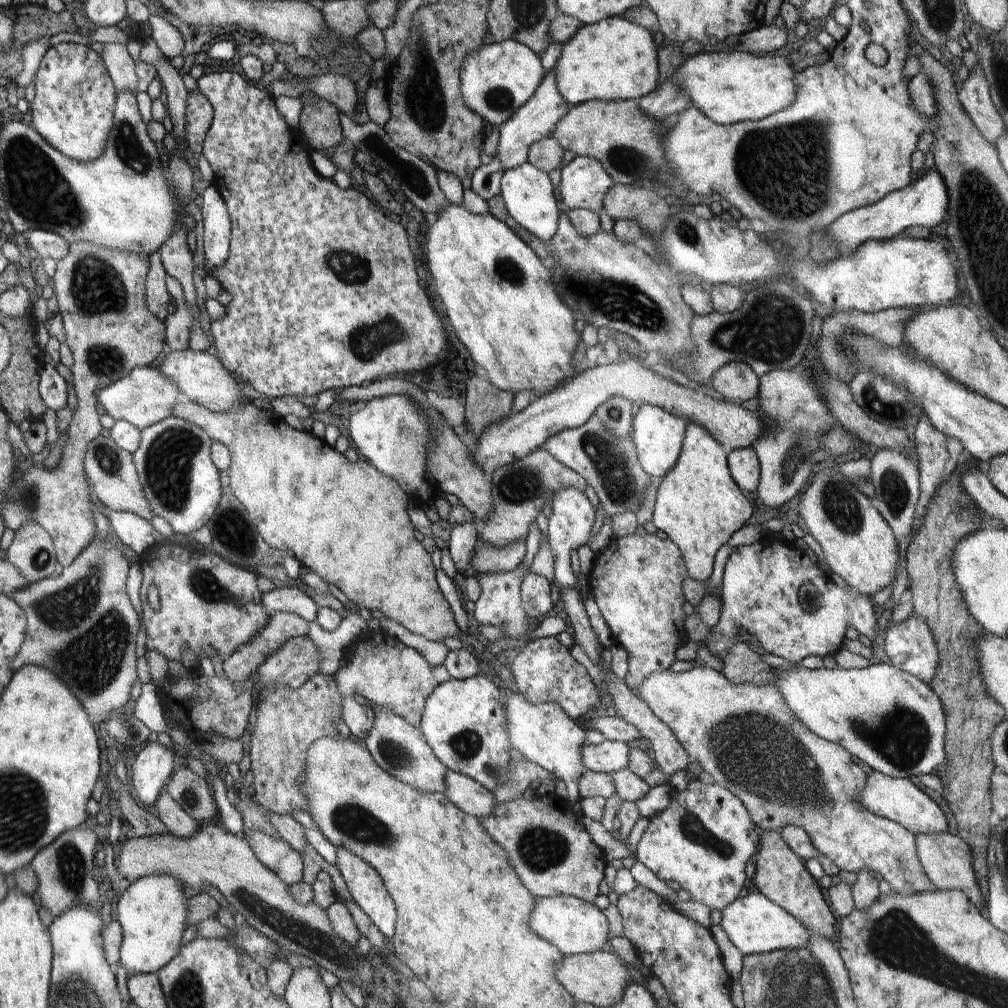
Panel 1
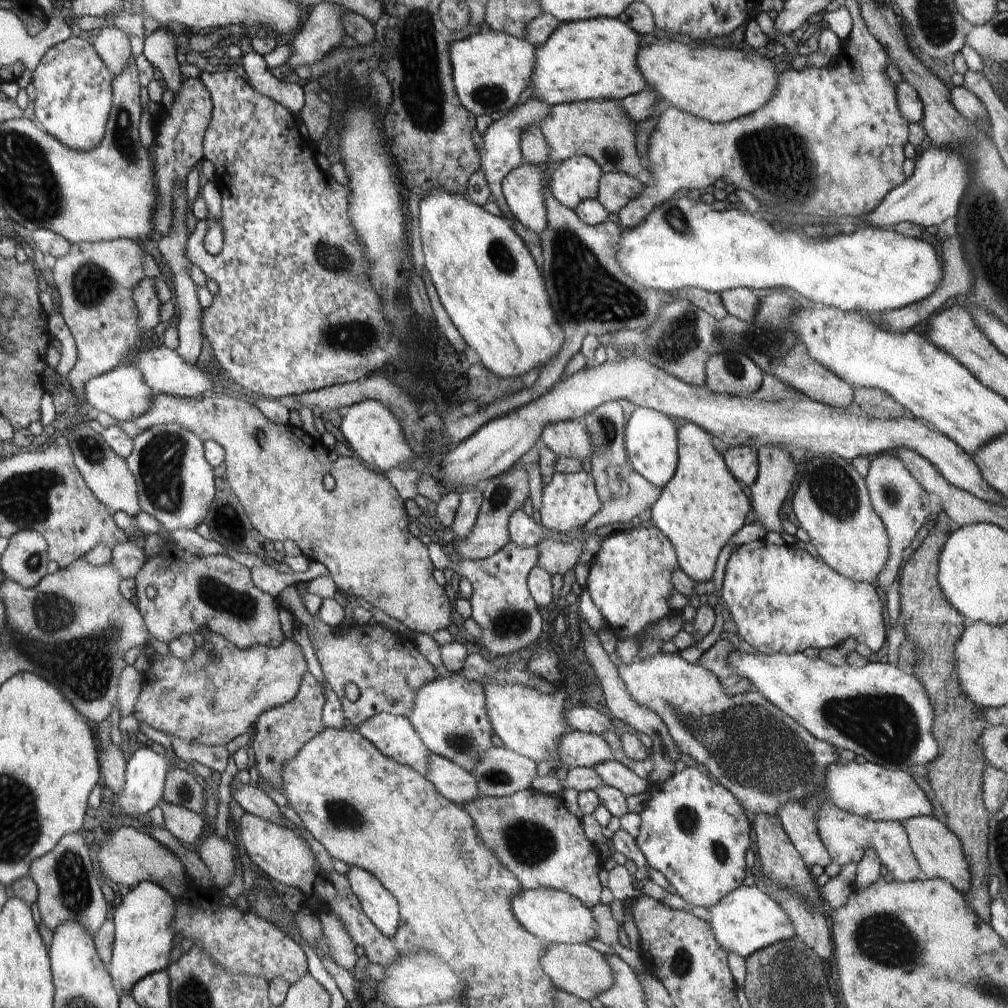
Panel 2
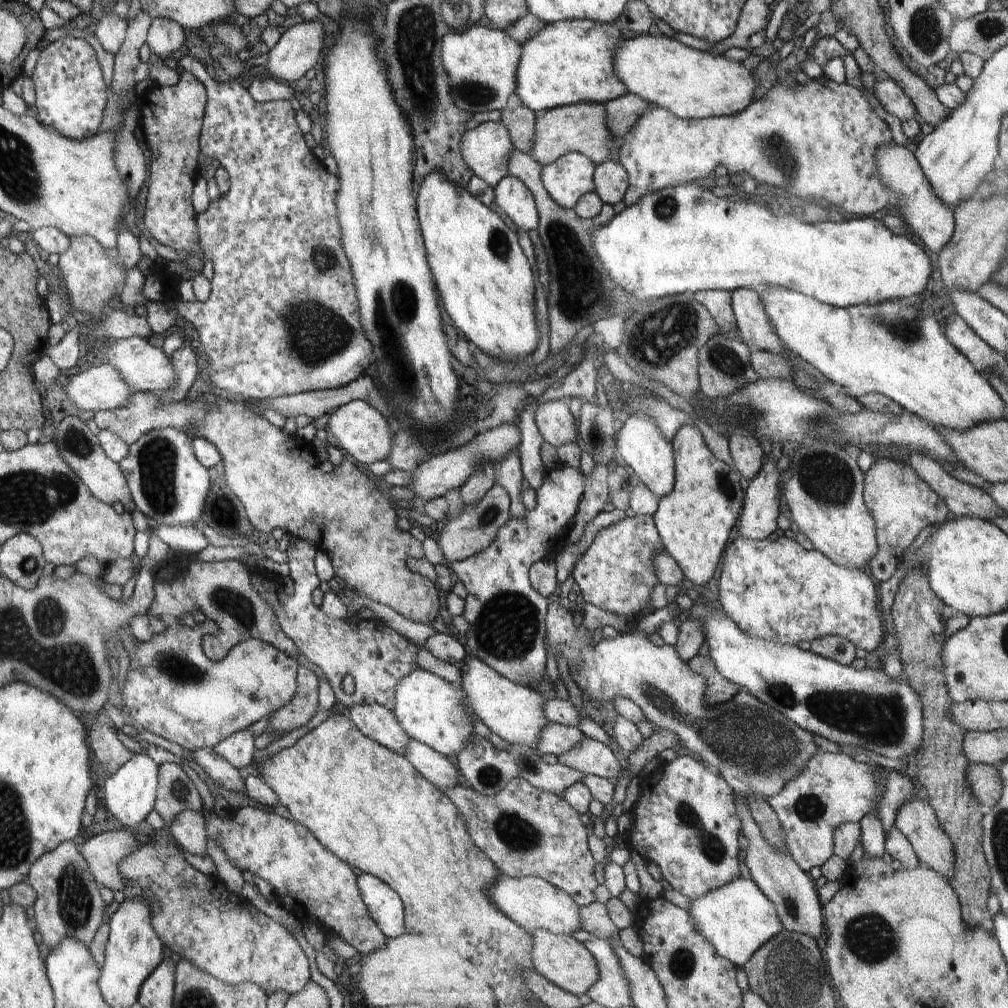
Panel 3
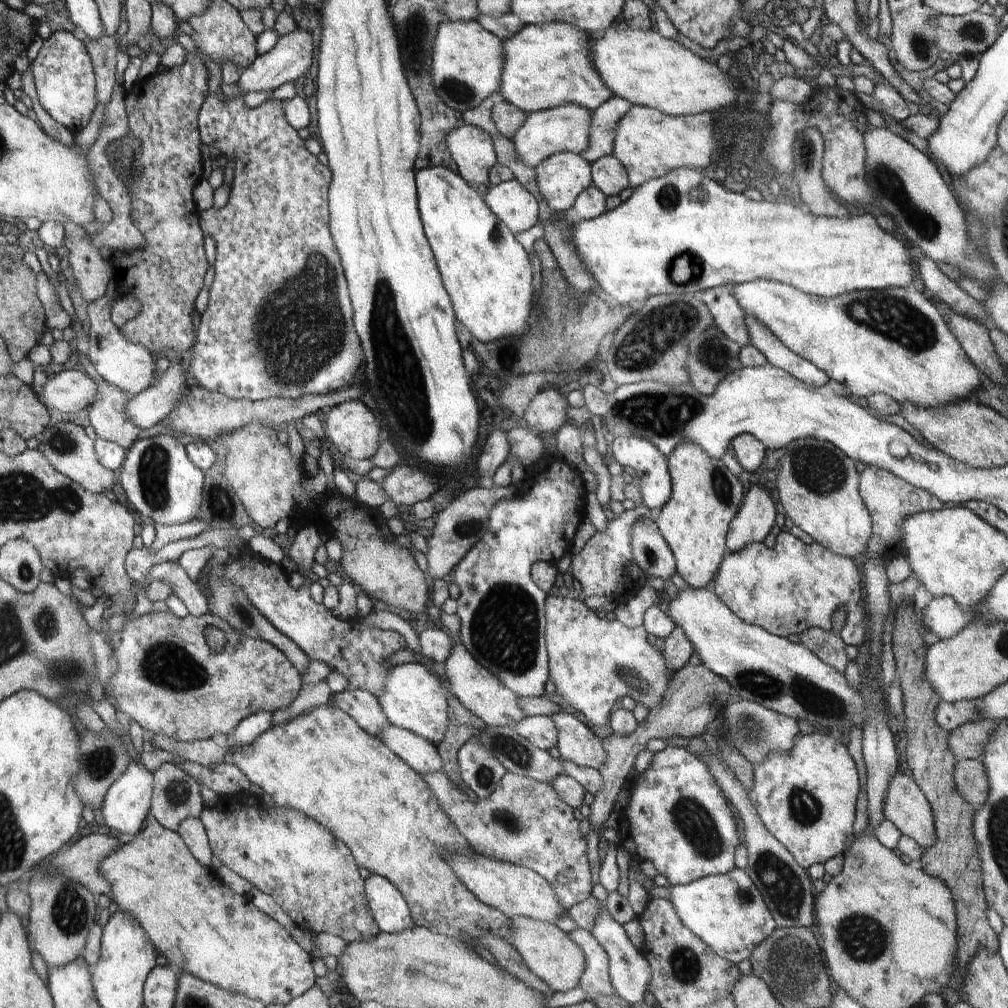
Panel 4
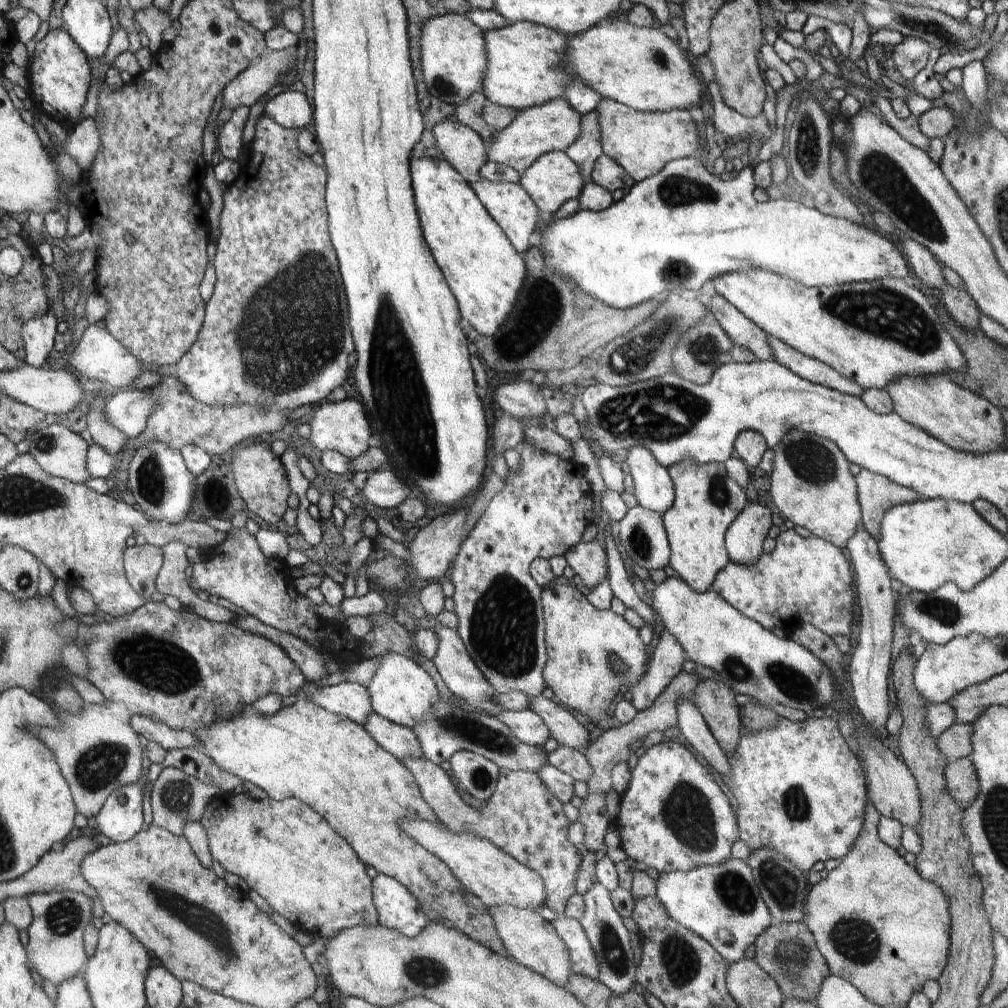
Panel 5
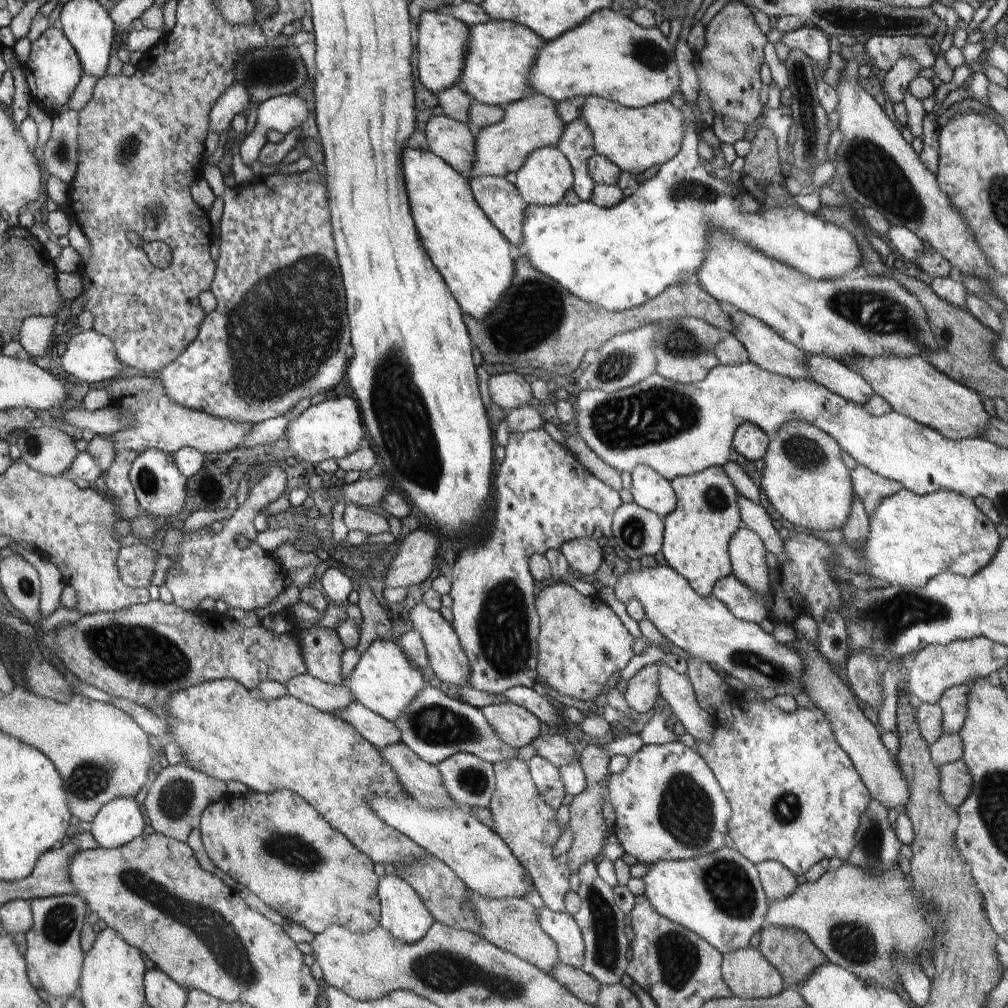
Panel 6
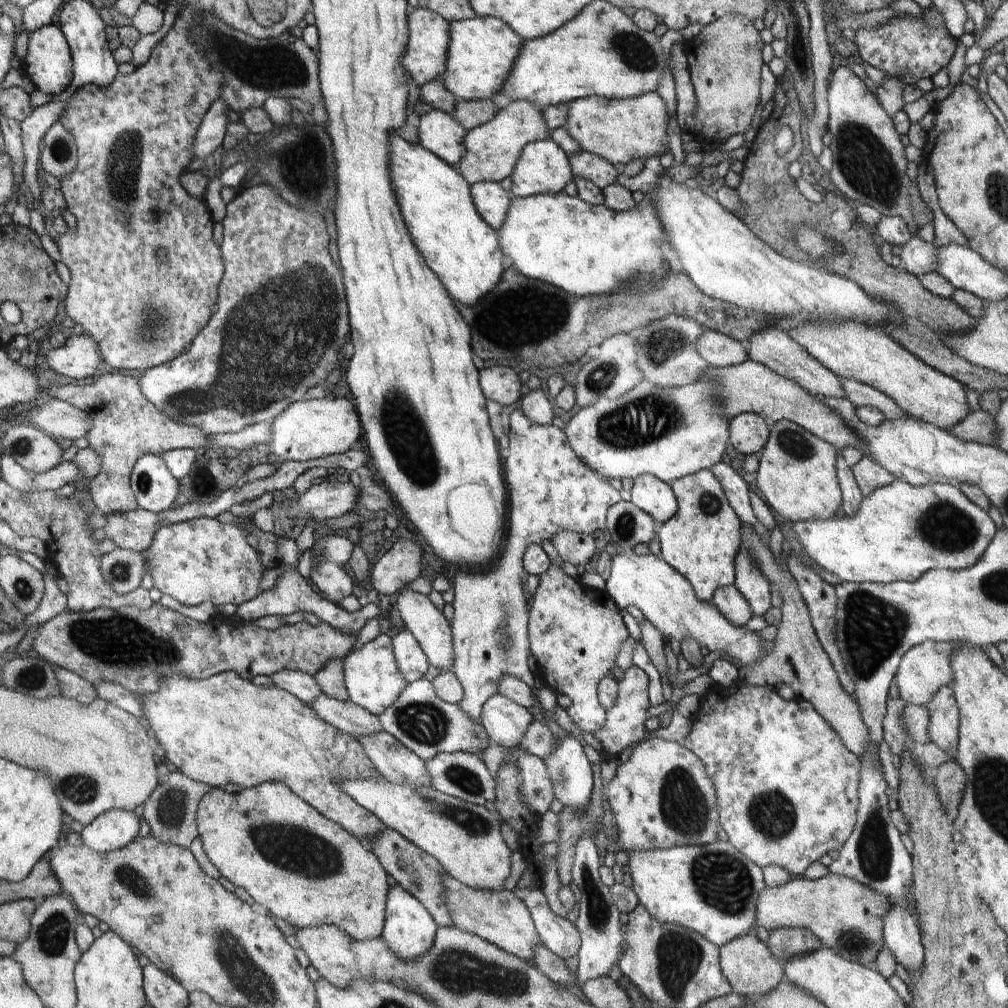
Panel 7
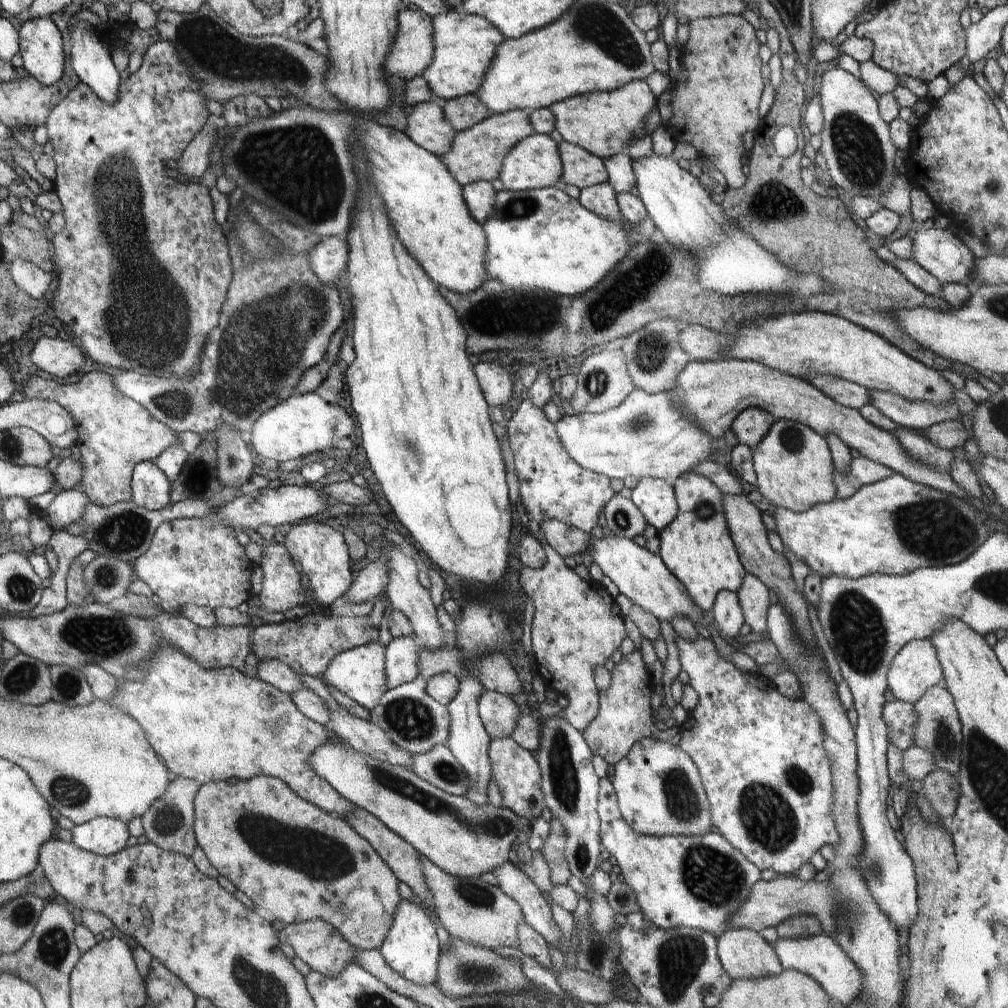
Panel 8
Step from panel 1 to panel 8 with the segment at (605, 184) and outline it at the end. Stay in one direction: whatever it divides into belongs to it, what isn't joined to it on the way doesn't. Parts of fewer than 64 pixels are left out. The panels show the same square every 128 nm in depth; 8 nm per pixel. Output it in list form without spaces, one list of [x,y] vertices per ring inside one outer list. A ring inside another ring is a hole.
[[[534,133],[530,137],[520,140],[505,155],[499,175],[504,190],[506,191],[528,191],[555,187],[560,181],[562,173],[561,159],[558,155],[558,144],[554,143],[549,136]]]

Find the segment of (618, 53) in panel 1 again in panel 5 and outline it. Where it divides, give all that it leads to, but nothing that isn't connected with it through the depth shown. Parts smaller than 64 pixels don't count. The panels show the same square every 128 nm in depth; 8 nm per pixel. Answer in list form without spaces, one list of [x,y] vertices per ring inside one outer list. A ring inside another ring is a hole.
[[[522,21],[484,32],[484,42],[488,66],[482,80],[482,91],[489,102],[519,111],[561,98],[572,106],[576,114],[584,116],[596,110],[602,100],[596,90],[586,86],[582,80],[572,78],[560,66],[568,44],[568,36],[562,32]]]

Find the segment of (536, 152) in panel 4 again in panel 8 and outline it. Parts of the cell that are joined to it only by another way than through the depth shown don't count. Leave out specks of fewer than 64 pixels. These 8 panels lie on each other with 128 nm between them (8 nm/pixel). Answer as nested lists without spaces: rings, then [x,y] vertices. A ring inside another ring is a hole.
[[[514,110],[505,114],[490,116],[466,131],[455,134],[451,150],[440,160],[445,164],[450,175],[462,187],[475,181],[492,183],[499,178],[505,155],[520,140],[530,137],[536,131],[529,122],[529,111]]]

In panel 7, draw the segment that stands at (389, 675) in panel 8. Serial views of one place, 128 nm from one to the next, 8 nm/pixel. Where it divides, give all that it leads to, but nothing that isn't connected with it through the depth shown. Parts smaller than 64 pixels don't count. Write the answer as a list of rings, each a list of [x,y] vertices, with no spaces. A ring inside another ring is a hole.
[[[404,629],[391,640],[396,666],[402,678],[407,683],[421,679],[428,670],[429,662],[414,635],[408,629]]]

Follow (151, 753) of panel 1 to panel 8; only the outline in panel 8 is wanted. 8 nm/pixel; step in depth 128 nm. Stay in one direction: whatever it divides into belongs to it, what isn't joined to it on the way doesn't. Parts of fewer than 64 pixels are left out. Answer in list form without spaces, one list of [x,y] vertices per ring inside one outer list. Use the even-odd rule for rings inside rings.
[[[97,817],[71,831],[72,843],[85,852],[110,857],[126,848],[129,838],[127,824],[120,820]]]

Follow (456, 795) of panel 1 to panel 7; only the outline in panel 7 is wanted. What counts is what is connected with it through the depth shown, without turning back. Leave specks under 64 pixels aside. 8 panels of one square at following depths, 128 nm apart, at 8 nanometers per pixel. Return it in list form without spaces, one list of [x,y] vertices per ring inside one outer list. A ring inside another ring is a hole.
[[[322,693],[309,706],[316,712],[318,718],[356,738],[382,732],[383,728],[378,715],[368,712],[361,706],[356,706],[351,699],[342,702]]]

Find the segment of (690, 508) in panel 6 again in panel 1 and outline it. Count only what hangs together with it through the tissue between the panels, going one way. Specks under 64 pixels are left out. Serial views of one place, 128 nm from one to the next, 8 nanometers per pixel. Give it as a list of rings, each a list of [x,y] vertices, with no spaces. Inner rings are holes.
[[[687,423],[678,460],[656,487],[654,525],[678,546],[689,576],[705,584],[712,576],[716,552],[754,514],[752,504],[731,477],[727,451],[704,427]]]

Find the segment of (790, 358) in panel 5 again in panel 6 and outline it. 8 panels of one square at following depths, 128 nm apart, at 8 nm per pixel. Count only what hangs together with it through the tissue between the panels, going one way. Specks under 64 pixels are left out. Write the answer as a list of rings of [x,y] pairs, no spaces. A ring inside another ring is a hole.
[[[807,354],[806,368],[808,368],[810,380],[850,402],[865,405],[867,400],[870,400],[870,396],[874,396],[874,389],[860,374],[837,360]]]

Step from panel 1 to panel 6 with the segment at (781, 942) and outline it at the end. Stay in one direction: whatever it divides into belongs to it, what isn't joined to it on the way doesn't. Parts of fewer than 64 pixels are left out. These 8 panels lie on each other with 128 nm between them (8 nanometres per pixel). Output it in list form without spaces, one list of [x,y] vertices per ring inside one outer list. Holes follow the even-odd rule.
[[[724,845],[724,848],[700,858],[669,860],[649,864],[648,873],[642,877],[642,880],[644,880],[644,886],[646,886],[644,896],[648,898],[658,914],[681,924],[694,934],[698,934],[722,954],[744,950],[750,944],[752,936],[767,925],[768,904],[766,893],[760,882],[758,869],[753,862],[750,862],[732,847]]]

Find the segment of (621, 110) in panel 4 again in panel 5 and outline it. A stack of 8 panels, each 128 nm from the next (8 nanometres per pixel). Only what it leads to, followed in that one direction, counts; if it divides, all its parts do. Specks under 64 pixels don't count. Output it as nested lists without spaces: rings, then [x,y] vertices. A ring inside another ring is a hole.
[[[596,110],[581,116],[581,118],[580,136],[568,150],[565,150],[565,153],[578,166],[578,170],[584,178],[584,185],[586,185],[588,182],[593,182],[591,172],[594,163],[600,158],[600,155],[604,155],[604,150],[602,150],[602,134]]]

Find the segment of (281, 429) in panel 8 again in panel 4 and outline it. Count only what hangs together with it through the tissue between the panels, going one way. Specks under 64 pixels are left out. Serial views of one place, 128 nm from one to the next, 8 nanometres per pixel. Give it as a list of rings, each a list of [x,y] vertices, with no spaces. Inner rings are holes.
[[[360,400],[346,401],[333,406],[322,420],[325,429],[325,440],[334,444],[345,457],[356,460],[370,460],[380,448],[380,422],[372,410]]]

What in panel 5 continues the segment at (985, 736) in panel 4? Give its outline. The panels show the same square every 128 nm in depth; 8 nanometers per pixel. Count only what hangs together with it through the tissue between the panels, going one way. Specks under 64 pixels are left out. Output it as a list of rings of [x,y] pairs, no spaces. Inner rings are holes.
[[[954,723],[937,738],[938,748],[947,760],[961,759],[972,754],[972,724]]]

